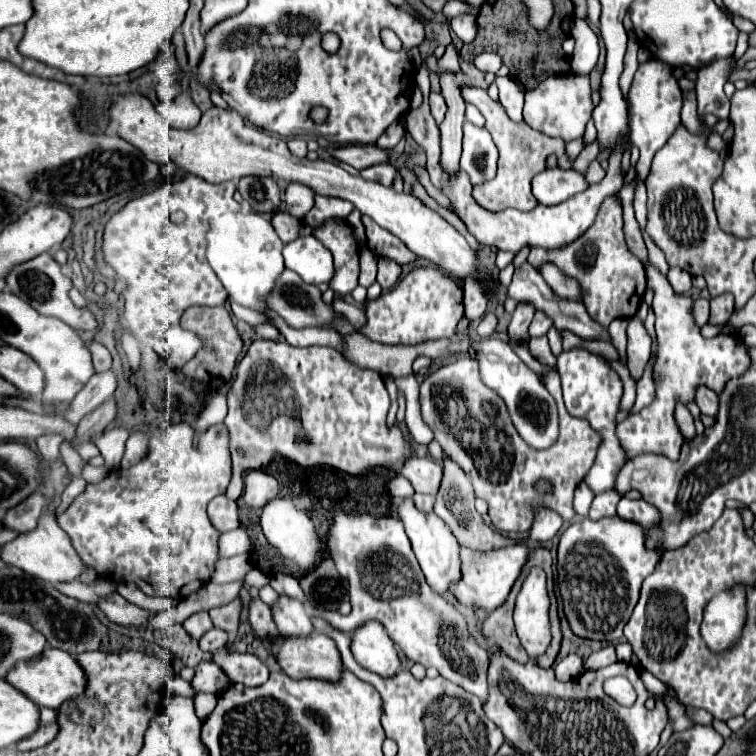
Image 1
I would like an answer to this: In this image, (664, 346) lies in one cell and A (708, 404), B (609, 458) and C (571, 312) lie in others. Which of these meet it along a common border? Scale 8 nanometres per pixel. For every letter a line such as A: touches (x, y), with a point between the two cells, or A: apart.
A: touches (707, 387)
B: touches (617, 439)
C: apart

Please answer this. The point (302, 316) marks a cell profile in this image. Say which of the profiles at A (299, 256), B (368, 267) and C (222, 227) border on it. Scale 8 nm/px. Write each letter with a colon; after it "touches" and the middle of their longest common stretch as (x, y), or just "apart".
A: touches (300, 277)
B: apart
C: touches (272, 289)

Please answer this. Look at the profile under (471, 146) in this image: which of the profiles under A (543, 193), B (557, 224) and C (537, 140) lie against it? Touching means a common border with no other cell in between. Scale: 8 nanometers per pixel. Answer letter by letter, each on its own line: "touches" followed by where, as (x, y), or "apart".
A: apart
B: touches (468, 178)
C: touches (497, 158)

